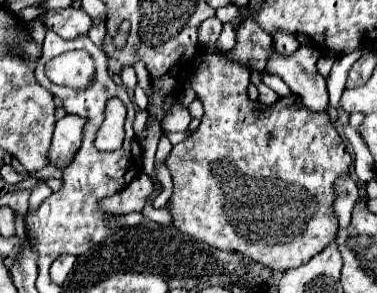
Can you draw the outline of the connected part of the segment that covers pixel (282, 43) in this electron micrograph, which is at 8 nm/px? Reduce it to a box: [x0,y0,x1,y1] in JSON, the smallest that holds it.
[273,31,299,55]

